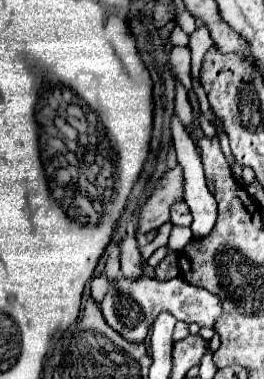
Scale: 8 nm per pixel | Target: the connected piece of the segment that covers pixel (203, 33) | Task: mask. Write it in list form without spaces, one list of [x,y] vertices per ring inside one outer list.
[[[197,20],[197,29],[189,37],[191,51],[191,73],[194,80],[200,83],[200,69],[202,61],[207,50],[212,46],[213,41],[208,29]]]

